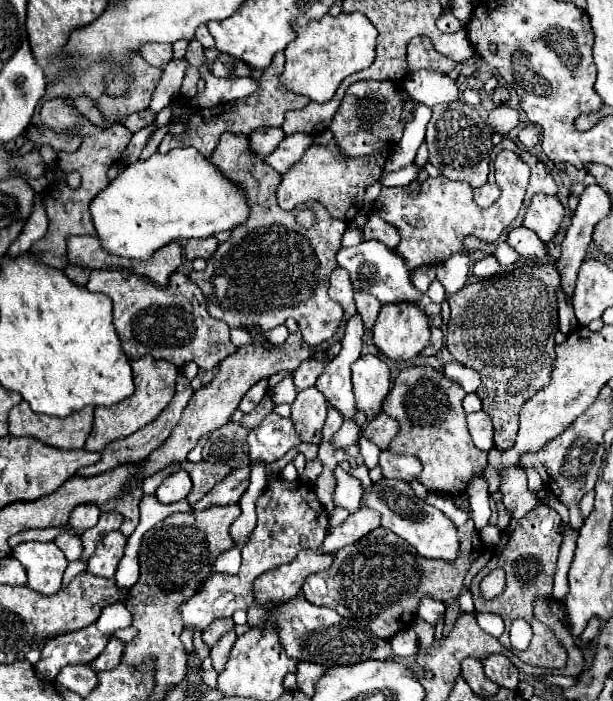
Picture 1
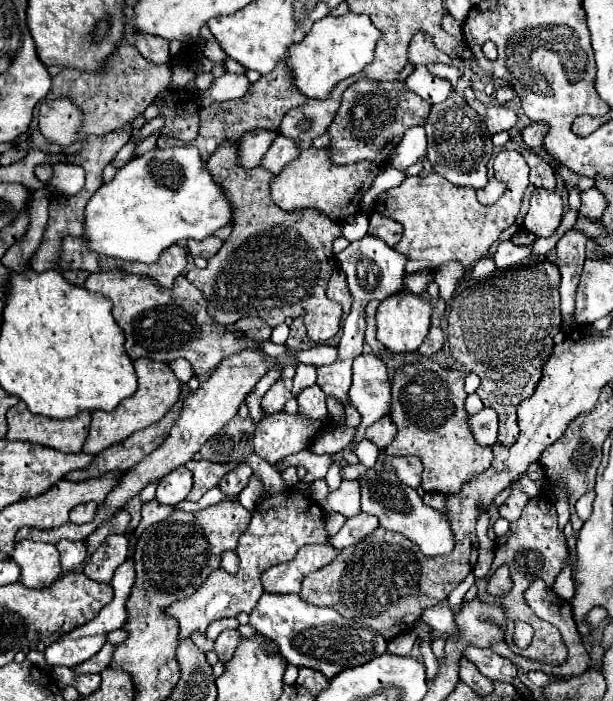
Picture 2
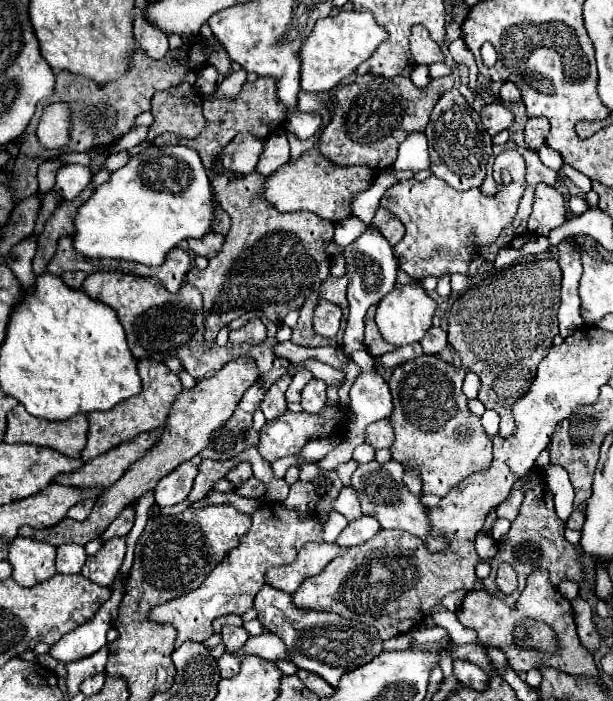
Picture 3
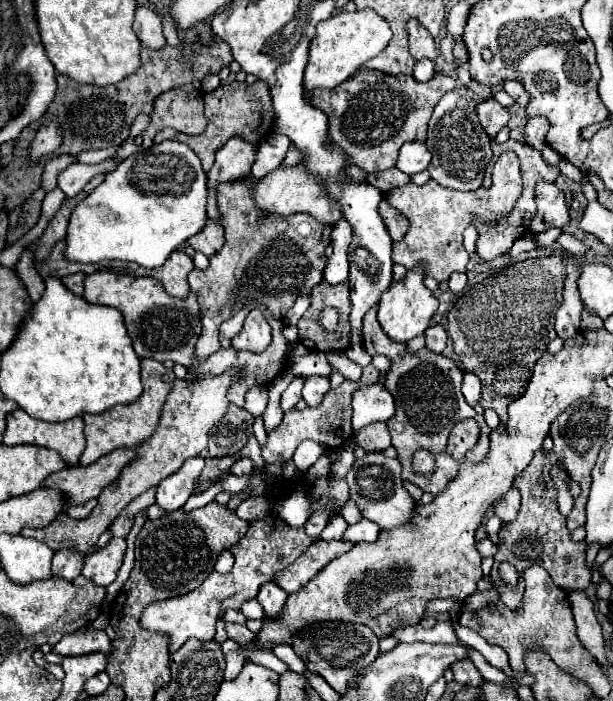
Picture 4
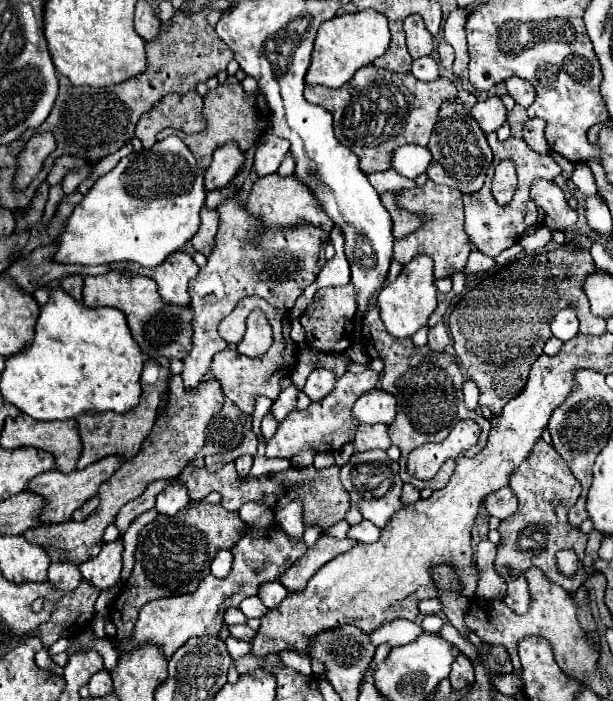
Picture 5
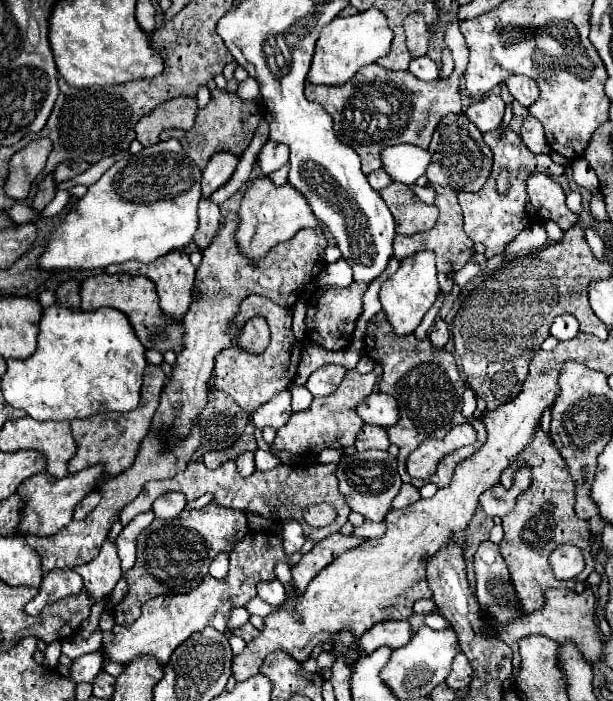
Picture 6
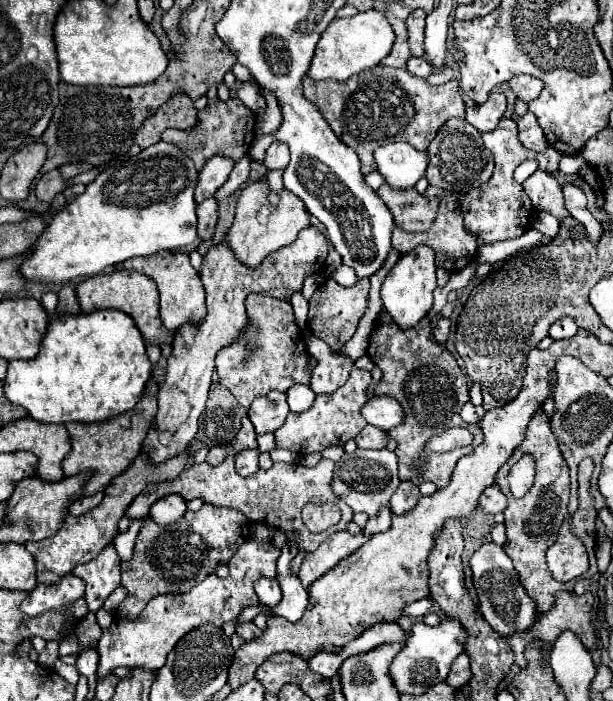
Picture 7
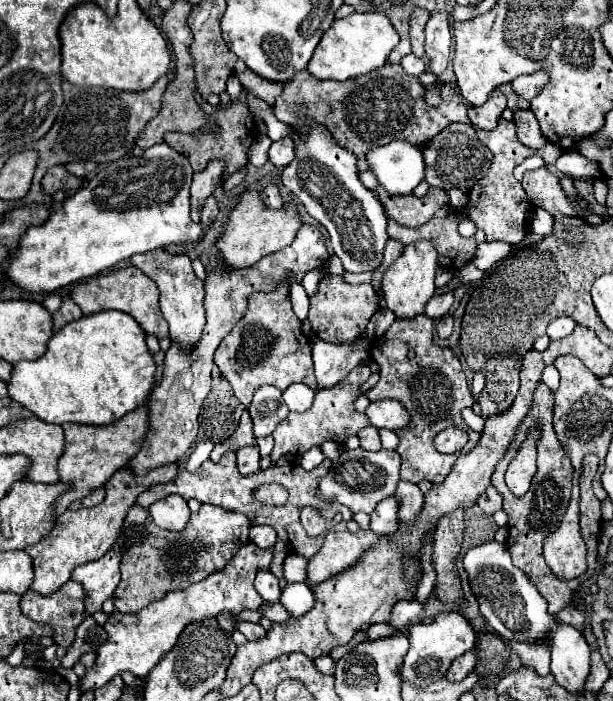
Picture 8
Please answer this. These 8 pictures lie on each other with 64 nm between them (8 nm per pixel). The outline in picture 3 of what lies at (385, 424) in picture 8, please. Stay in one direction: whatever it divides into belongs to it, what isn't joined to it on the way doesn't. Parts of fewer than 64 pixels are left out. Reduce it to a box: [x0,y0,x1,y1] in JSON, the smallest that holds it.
[344,348,394,450]

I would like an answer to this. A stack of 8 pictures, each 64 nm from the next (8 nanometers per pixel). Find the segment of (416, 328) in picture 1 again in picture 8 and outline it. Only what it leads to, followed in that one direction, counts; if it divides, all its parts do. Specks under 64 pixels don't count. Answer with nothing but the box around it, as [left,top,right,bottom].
[382,240,438,318]

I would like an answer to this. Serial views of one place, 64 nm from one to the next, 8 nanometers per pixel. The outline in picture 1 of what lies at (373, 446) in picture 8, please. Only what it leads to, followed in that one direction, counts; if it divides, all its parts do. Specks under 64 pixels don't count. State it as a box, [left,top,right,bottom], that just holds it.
[362,414,398,450]

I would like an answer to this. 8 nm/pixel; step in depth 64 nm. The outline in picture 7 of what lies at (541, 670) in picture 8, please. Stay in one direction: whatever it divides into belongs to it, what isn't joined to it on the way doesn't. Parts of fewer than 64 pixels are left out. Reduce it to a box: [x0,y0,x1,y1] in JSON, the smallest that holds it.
[506,592,596,668]

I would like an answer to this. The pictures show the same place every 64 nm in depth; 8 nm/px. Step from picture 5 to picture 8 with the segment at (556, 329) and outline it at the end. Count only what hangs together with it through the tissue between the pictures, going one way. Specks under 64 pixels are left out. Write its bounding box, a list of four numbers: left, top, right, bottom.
[546,318,576,340]

